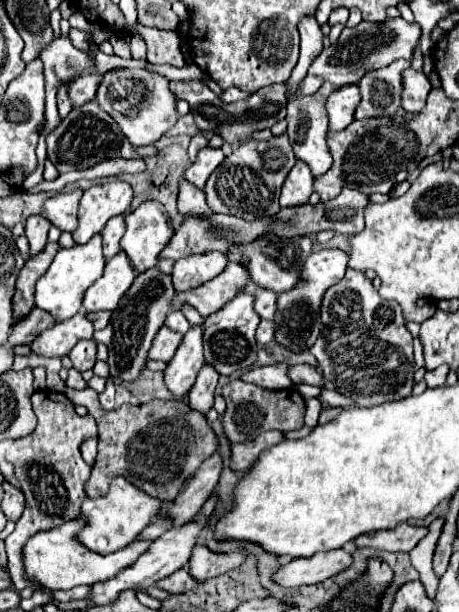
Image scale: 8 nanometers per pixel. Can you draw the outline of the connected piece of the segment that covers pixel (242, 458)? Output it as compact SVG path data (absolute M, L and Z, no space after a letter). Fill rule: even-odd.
M264 432L260 434L256 440L250 440L250 442L242 442L242 444L230 444L230 468L234 472L246 472L246 468L252 466L252 462L258 458L258 454L272 446L272 444L278 444L282 438L282 432Z

